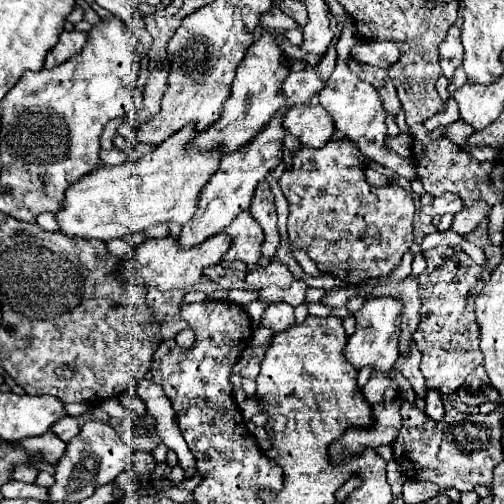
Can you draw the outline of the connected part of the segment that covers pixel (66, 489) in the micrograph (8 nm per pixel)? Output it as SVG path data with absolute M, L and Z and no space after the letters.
M90 420L84 424L78 436L74 436L72 442L68 442L64 460L56 464L56 482L50 488L50 502L58 500L74 500L82 502L84 498L92 496L96 486L112 482L120 472L126 470L126 458L130 456L130 448L124 444L124 440L114 432L110 424Z

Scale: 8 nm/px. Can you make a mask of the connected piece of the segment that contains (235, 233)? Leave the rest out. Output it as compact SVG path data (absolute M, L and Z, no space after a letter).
M248 212L238 214L236 220L232 220L228 228L224 228L224 232L234 238L234 244L224 254L224 260L240 260L246 264L256 264L260 260L260 246L264 234L260 224Z

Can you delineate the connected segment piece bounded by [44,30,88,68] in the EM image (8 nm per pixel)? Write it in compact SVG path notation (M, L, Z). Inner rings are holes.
M60 32L58 36L58 44L52 48L52 52L46 56L46 64L44 68L54 68L58 64L64 64L68 58L76 56L84 44L86 44L86 32Z

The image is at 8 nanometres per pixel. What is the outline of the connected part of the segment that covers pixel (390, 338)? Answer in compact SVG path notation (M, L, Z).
M366 298L364 306L354 314L356 330L348 338L344 348L346 360L356 366L374 366L376 372L388 374L398 358L398 338L400 338L400 314L402 314L402 300L400 298Z

